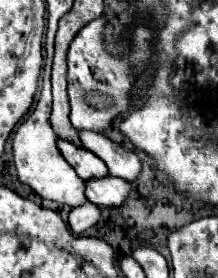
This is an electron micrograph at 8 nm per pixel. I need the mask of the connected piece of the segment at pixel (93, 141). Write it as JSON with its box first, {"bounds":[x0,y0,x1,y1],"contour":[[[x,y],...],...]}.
{"bounds":[78,130,140,182],"contour":[[[78,130],[78,136],[84,148],[92,150],[108,166],[108,172],[112,176],[120,176],[128,182],[136,180],[136,176],[140,174],[140,158],[130,148],[112,142],[102,132]]]}

